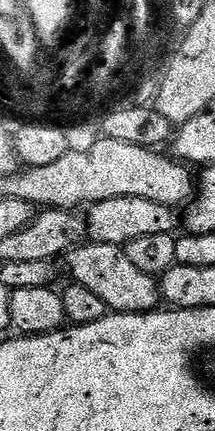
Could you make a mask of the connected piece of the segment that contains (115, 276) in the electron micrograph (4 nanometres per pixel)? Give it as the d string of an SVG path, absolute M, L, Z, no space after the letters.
M81 242L66 256L71 282L86 285L102 301L106 301L109 312L118 315L146 315L161 306L162 296L157 276L148 275L130 257L123 247L105 243Z

